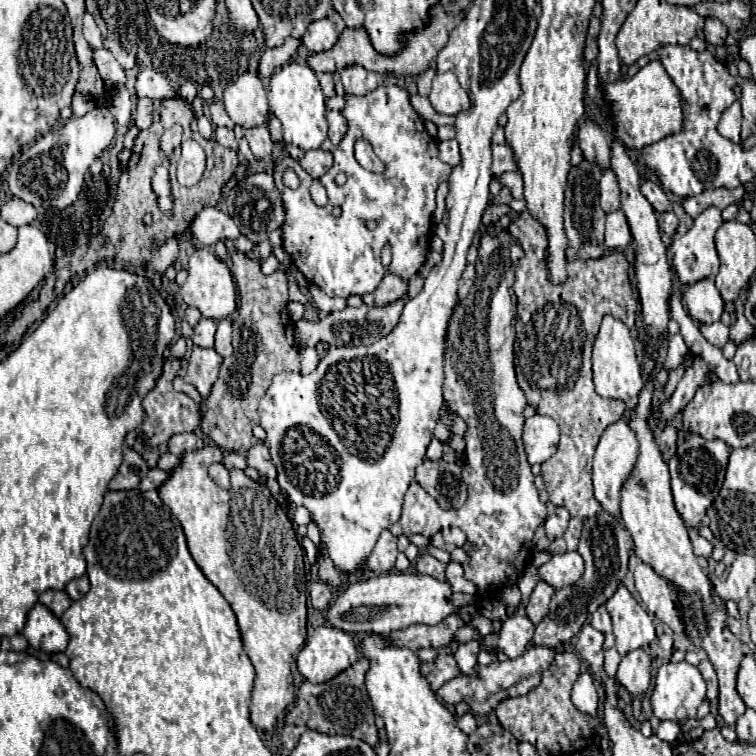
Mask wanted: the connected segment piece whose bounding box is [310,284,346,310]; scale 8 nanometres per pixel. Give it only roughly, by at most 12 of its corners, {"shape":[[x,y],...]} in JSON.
{"shape":[[310,284],[318,310],[344,310],[344,298],[330,298],[316,284]]}

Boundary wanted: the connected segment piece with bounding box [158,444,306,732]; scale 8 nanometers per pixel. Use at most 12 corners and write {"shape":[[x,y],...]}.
{"shape":[[184,452],[158,496],[230,602],[272,732],[306,640],[304,550],[264,482]]}

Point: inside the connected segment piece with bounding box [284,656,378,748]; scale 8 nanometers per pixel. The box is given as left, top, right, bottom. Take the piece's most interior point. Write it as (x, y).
(340, 707)

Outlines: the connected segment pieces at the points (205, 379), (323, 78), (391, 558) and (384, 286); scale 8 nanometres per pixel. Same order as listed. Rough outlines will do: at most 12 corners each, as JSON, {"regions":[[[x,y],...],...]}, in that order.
{"regions":[[[194,346],[184,380],[202,398],[218,378],[222,356]],[[318,74],[326,98],[336,96],[332,74]],[[384,530],[366,562],[374,572],[390,572],[398,538]],[[386,272],[366,306],[386,306],[406,294],[406,282]]]}

